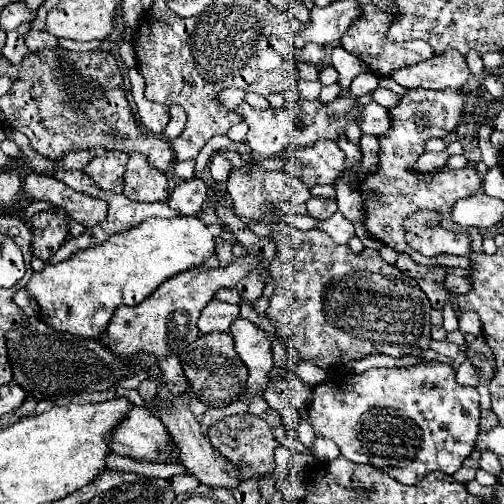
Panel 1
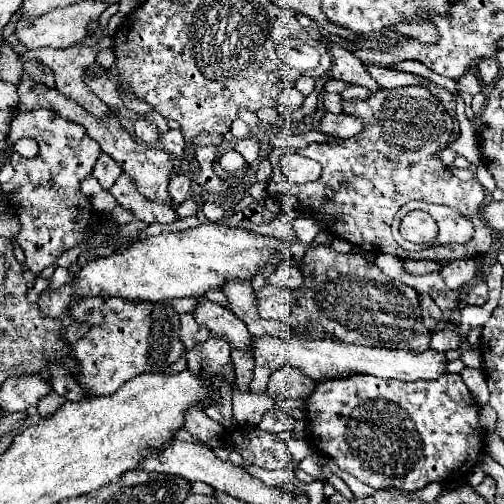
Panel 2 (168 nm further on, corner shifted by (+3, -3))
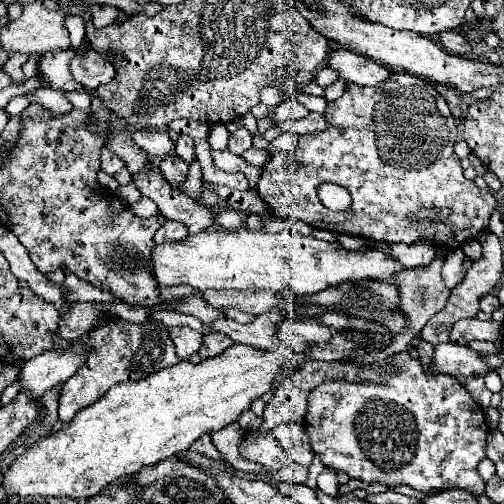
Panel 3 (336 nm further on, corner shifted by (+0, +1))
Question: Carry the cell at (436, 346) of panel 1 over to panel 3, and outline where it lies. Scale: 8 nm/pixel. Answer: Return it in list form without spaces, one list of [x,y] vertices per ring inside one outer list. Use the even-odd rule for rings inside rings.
[[[461,320],[453,326],[451,342],[469,344],[471,340],[503,340],[503,322],[481,322],[481,320]]]

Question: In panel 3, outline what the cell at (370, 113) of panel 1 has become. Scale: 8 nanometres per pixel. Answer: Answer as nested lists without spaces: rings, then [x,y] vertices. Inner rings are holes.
[[[311,112],[307,118],[297,120],[297,122],[277,122],[277,128],[281,132],[295,132],[295,134],[311,134],[311,132],[321,132],[327,128],[327,120],[321,114]]]

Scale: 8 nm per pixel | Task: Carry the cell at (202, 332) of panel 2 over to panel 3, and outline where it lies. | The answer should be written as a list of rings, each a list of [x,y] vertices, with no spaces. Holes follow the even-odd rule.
[[[179,326],[179,328],[171,328],[171,340],[175,344],[175,352],[179,356],[179,360],[187,360],[191,354],[199,352],[201,348],[201,332],[191,330],[187,326]]]

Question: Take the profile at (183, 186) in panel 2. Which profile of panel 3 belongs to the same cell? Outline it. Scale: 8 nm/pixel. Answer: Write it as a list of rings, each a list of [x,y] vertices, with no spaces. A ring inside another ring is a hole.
[[[169,154],[169,156],[165,156],[165,158],[161,160],[159,170],[161,170],[163,178],[165,178],[169,184],[177,186],[177,184],[181,184],[181,182],[187,178],[189,166],[187,166],[187,162],[181,160],[177,154]]]

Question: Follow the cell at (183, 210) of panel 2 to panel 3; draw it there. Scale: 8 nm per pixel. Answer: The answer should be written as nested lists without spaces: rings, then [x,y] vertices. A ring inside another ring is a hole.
[[[195,158],[189,164],[189,174],[187,174],[187,180],[185,180],[185,192],[191,198],[199,198],[201,190],[203,190],[203,172],[201,172],[201,166],[199,166],[199,162]]]

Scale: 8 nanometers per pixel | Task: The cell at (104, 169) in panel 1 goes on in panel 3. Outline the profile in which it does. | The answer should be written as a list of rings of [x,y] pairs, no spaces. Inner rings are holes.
[[[101,148],[101,170],[103,172],[107,172],[107,174],[115,174],[115,172],[119,172],[121,168],[125,168],[125,164],[123,164],[123,160],[119,158],[119,156],[115,156],[109,148]]]

